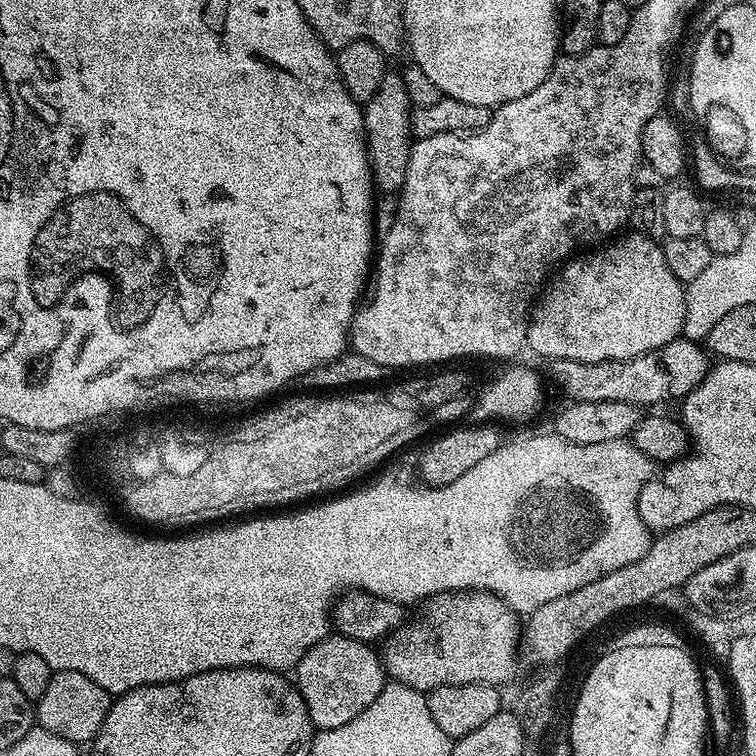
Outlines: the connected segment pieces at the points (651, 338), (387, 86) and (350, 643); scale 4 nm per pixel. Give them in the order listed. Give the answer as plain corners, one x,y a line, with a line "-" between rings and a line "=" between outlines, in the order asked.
638,231
631,235
621,235
595,250
585,251
569,259
559,269
558,275
551,281
552,289
550,284
531,313
528,321
529,349
533,348
540,356
548,356
549,361
577,360
593,364
603,360
629,360
650,350
658,350
666,346
666,342
681,339
686,314
685,285
670,274
663,247
653,237
643,236
=
389,71
382,78
374,98
363,105
364,138
368,146
368,165
372,167
372,182
380,194
399,193
406,178
406,166
410,162
410,150
414,143
412,134
412,110
410,94
406,94
406,82
399,71
=
330,634
325,640
318,641
296,663
294,669
296,689
306,702
306,710
313,725
320,730
354,722
358,714
385,695
384,680
386,673
377,649
372,644
364,644
361,640
339,634

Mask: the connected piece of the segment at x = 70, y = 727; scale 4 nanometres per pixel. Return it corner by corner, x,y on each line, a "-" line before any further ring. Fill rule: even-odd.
74,670
53,672
50,686
34,704
34,720
39,727
50,734
58,734
58,738
66,738
66,742
77,746
91,745
98,730
102,730
102,722
106,722
106,714
110,710
113,697
108,695
98,682
90,682
86,674
78,674

